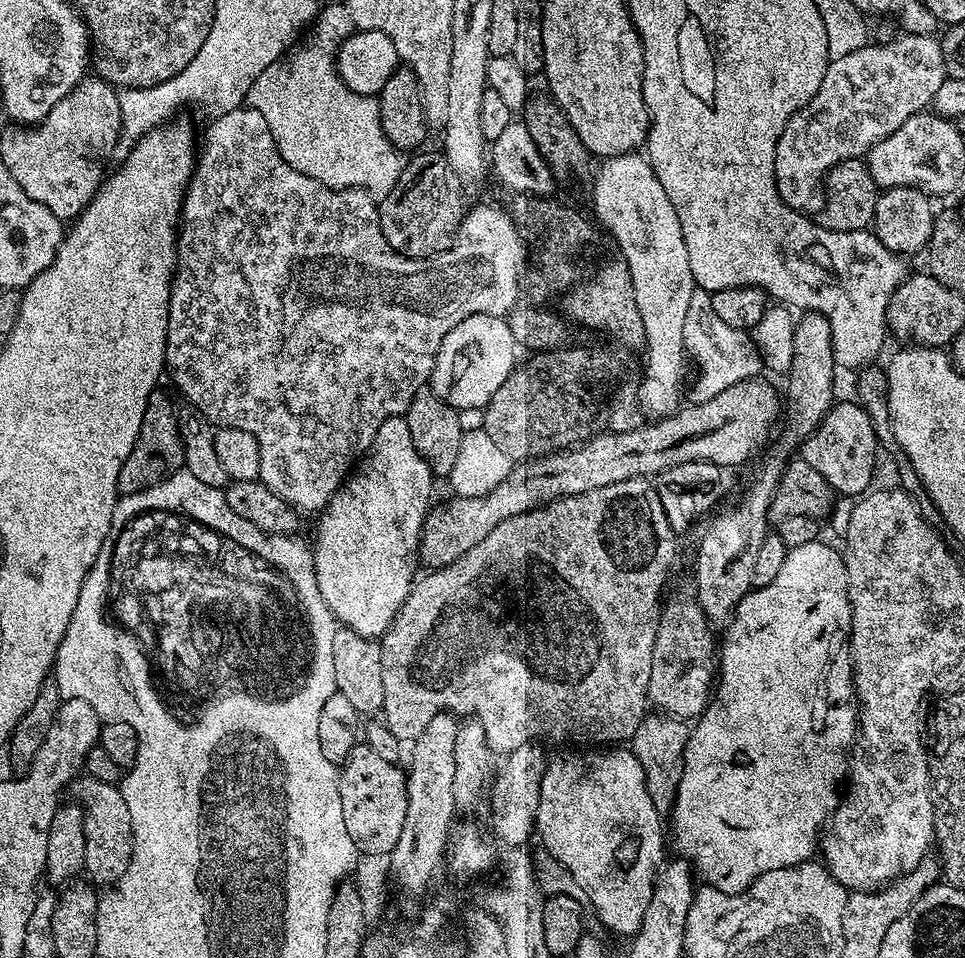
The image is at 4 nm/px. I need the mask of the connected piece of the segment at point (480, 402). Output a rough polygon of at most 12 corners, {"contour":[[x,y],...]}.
{"contour":[[503,316],[458,322],[430,387],[451,408],[483,408],[517,367]]}

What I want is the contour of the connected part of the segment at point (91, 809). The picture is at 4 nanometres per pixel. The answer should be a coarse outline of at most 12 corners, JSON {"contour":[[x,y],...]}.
{"contour":[[87,774],[84,812],[84,872],[115,885],[130,866],[132,823],[116,784]]}

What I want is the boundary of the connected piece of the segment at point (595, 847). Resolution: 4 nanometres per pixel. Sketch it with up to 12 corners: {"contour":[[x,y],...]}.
{"contour":[[627,747],[556,756],[543,851],[632,938],[666,848]]}

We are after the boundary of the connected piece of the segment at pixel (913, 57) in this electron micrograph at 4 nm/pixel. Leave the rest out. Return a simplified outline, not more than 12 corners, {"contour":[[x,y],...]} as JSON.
{"contour":[[935,35],[829,63],[776,147],[778,194],[808,214],[824,177],[925,111]]}

